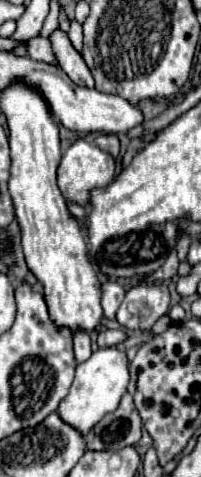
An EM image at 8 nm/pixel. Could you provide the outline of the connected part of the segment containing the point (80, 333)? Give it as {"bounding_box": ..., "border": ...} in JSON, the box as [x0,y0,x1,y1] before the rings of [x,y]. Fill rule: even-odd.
{"bounding_box":[73,330,91,362],"border":[[[75,330],[73,334],[73,342],[75,342],[75,358],[77,362],[83,362],[91,356],[91,338],[85,330]]]}

